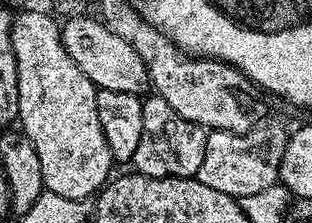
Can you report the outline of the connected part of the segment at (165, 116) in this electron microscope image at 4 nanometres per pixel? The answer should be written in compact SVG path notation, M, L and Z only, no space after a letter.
M159 96L145 97L142 101L142 137L131 165L135 173L151 178L195 178L198 168L202 168L202 156L206 156L207 139L204 127L182 120L166 100Z

